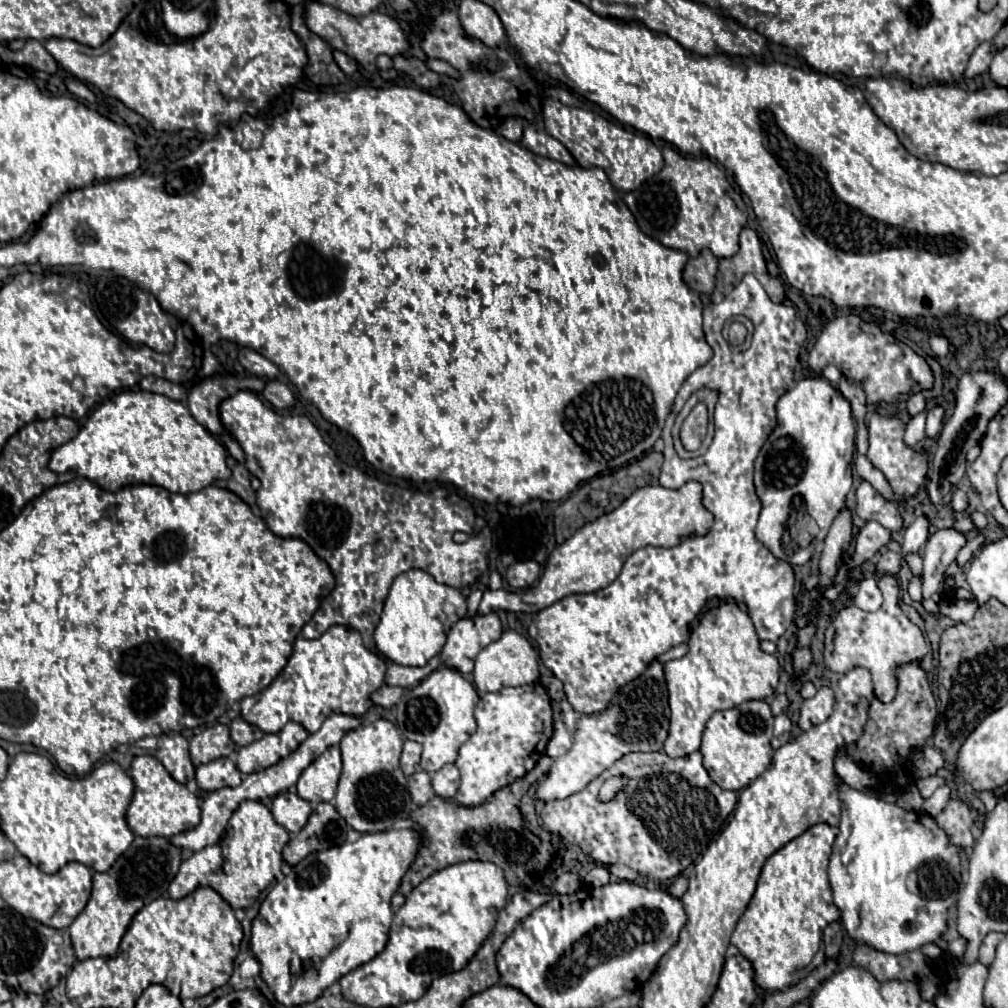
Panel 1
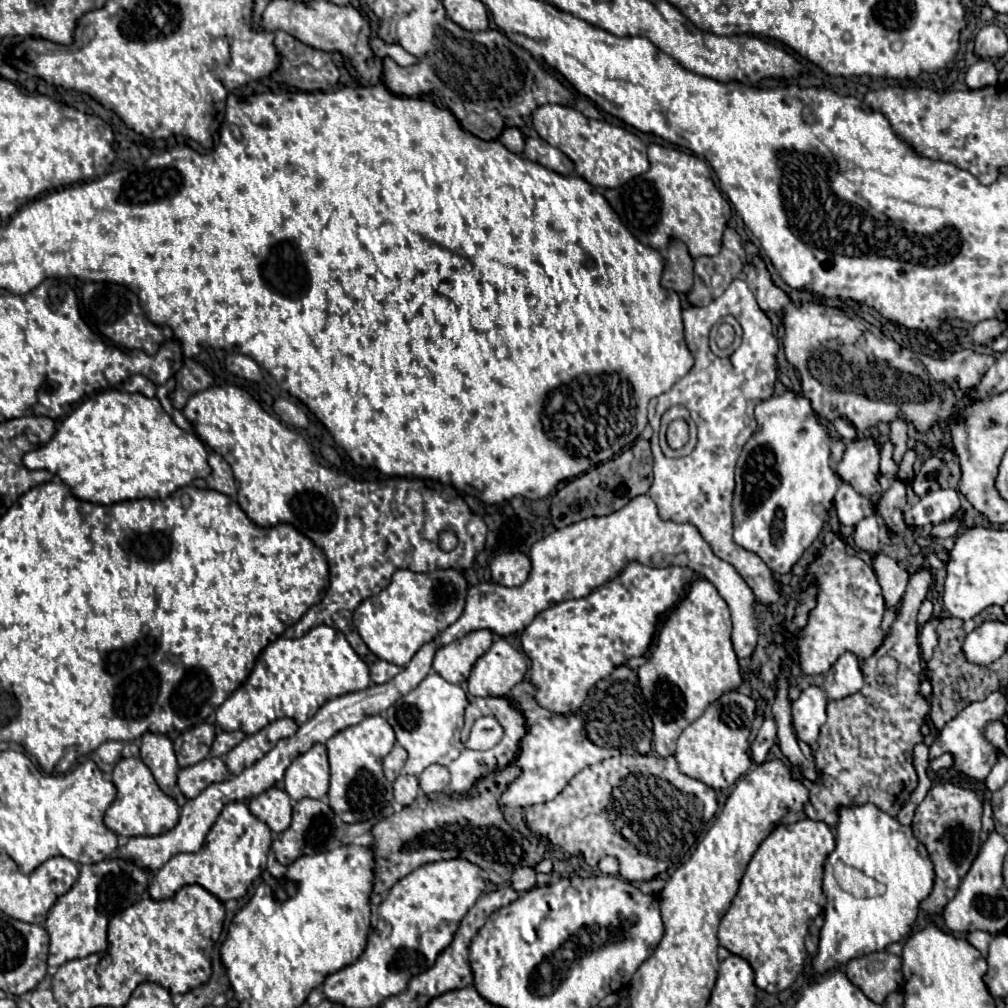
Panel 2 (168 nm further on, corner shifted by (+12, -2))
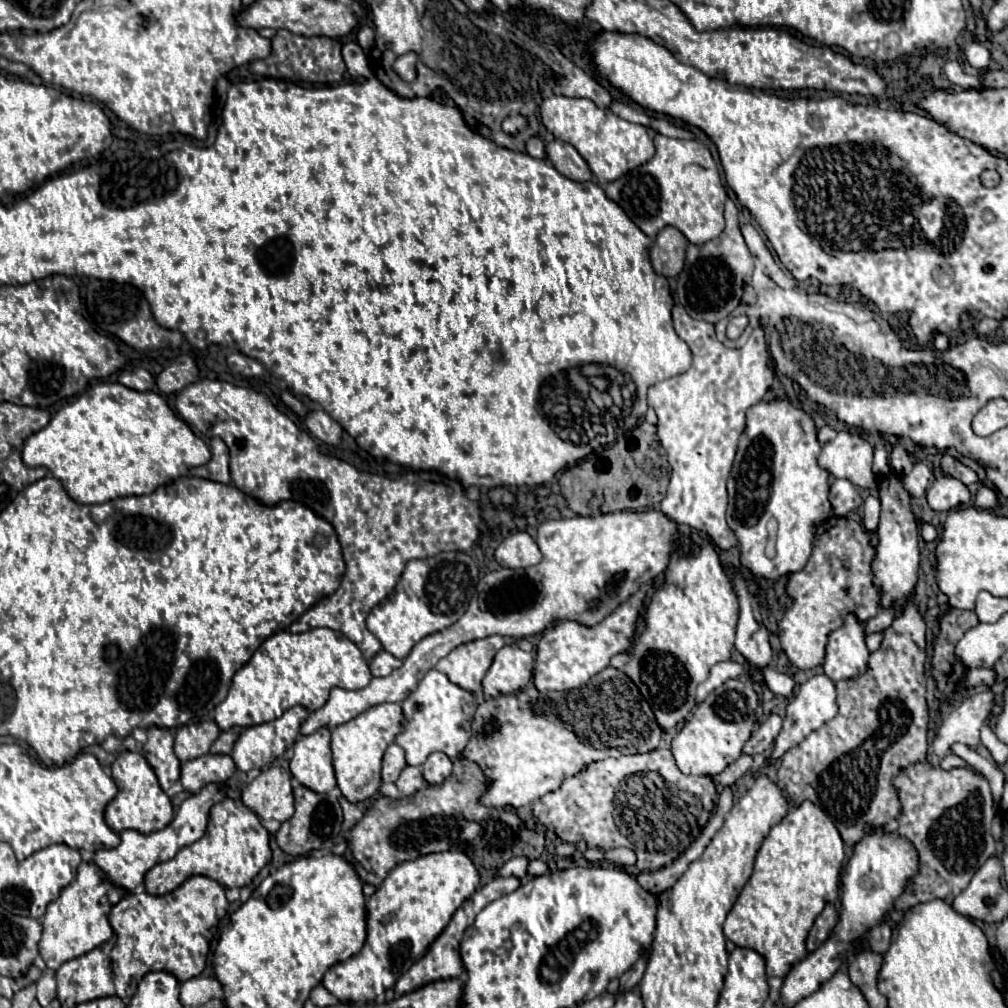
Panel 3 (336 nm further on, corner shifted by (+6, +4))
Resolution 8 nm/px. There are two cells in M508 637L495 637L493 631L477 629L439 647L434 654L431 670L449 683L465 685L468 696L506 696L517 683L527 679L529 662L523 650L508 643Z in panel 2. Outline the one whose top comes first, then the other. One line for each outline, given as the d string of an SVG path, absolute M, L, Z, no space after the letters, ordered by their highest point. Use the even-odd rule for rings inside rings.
M477 629L449 645L439 647L434 654L431 670L449 683L466 685L472 666L478 657L488 651L494 637L493 631Z
M494 637L488 651L478 657L465 685L469 697L506 696L517 683L527 679L527 657L508 641L508 637Z

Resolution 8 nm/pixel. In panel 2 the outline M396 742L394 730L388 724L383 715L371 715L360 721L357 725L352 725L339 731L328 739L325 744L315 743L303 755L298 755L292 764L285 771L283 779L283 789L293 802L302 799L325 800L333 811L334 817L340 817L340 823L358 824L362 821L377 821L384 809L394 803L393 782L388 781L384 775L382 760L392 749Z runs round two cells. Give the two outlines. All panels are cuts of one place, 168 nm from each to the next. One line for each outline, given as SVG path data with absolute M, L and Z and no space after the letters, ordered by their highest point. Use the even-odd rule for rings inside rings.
M371 715L360 721L357 725L352 725L339 731L328 739L325 743L327 748L330 779L329 791L327 793L327 804L333 811L334 817L340 817L340 823L358 824L362 821L377 821L384 809L394 803L393 800L393 782L388 781L384 775L382 760L392 749L396 742L394 730L388 724L383 715Z
M315 743L313 747L308 749L303 755L298 755L292 764L285 771L283 779L283 789L286 790L288 796L293 802L302 799L319 799L327 800L329 791L330 767L325 744Z

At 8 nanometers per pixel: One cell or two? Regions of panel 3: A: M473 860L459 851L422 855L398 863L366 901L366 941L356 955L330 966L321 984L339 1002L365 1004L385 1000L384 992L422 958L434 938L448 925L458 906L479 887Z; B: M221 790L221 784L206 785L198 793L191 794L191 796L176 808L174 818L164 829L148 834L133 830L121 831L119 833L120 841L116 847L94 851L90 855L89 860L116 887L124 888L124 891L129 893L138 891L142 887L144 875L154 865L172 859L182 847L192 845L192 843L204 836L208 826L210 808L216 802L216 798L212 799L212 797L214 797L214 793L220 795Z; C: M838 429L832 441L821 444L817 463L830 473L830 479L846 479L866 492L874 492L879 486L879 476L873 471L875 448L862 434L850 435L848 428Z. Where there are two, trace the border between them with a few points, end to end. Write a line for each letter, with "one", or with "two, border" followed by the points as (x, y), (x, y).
A: one
B: one
C: one

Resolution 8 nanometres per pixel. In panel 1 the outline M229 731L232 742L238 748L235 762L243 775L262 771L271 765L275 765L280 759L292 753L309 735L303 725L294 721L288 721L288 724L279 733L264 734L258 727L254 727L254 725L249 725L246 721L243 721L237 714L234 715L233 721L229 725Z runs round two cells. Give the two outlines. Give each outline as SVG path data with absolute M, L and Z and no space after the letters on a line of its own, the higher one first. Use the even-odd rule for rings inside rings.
M237 714L234 715L231 725L229 725L230 738L232 742L236 745L236 748L245 747L245 745L250 745L250 743L260 740L264 734L260 731L258 727L254 725L249 725L246 721L243 721L241 717Z
M288 721L279 733L265 734L260 740L239 748L235 755L236 765L243 775L267 769L292 753L308 735L303 725Z

